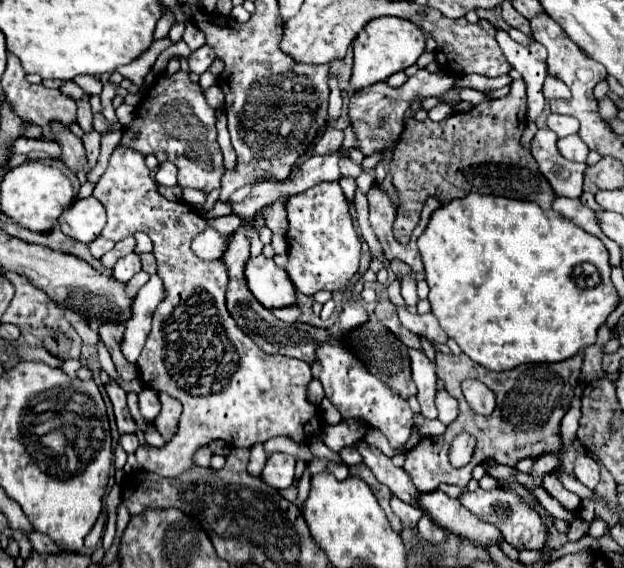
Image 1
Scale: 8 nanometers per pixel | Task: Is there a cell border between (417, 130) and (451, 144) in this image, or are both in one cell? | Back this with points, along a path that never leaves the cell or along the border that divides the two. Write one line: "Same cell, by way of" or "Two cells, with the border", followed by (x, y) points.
Same cell, by way of (423, 138)

